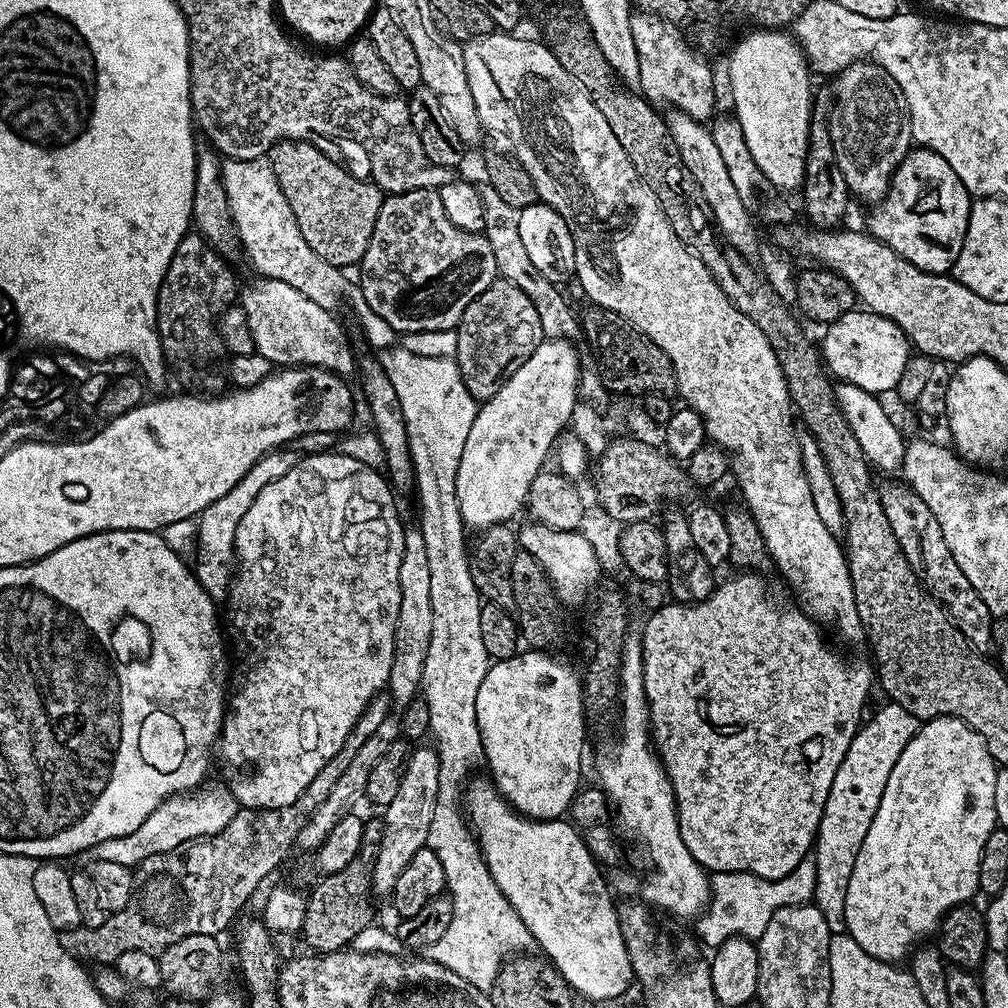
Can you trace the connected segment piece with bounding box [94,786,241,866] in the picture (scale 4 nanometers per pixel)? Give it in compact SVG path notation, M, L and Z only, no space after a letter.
M204 786L191 794L181 794L164 800L153 810L150 818L146 818L146 822L142 822L142 826L138 826L138 830L134 830L128 836L103 840L101 844L96 845L95 859L135 866L146 858L150 858L150 854L175 852L176 848L182 846L182 842L187 840L202 840L216 836L223 828L230 826L230 822L240 811L241 806L234 798L231 787L208 787Z

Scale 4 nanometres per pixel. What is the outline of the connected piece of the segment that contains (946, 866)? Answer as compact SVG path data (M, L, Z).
M953 716L923 721L914 738L906 742L902 754L898 754L898 762L894 762L894 770L890 770L882 802L878 802L878 814L874 814L874 822L866 830L866 839L850 874L850 886L846 886L844 927L866 954L900 962L939 929L940 919L951 908L971 901L980 886L978 862L982 846L986 846L986 838L998 826L994 814L997 767L984 739L966 722Z

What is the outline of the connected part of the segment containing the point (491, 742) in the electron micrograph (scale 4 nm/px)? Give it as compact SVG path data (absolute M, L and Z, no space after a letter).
M524 650L515 656L505 660L497 660L491 665L482 678L482 686L478 686L478 698L476 699L476 717L478 718L478 730L480 731L480 741L484 747L483 759L488 760L490 779L495 784L500 795L508 801L510 807L521 812L523 816L530 820L558 820L561 819L571 809L572 799L582 787L580 781L580 759L584 756L584 720L586 721L586 709L584 707L584 690L582 687L582 676L568 664L563 664L560 660L548 656L544 650Z

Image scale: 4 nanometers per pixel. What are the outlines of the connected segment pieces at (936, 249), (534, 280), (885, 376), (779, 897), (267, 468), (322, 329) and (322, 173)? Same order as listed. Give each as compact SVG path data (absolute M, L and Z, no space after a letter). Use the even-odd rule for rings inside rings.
M916 146L896 167L887 194L868 216L866 231L923 272L948 274L962 250L972 201L946 158Z
M485 183L479 191L484 203L485 216L485 228L482 235L490 242L490 250L494 254L499 279L514 282L514 286L518 286L518 290L522 290L522 294L526 294L526 298L534 302L538 322L542 322L542 330L547 339L579 341L582 336L580 316L568 305L567 298L560 293L561 289L546 278L542 278L542 273L534 267L534 262L530 262L528 251L518 234L517 209L511 208L507 202L502 202L494 186Z
M853 310L842 314L823 330L822 360L827 371L837 376L837 381L877 394L891 393L898 386L910 357L910 341L893 320L867 310Z
M810 854L783 878L764 879L749 872L716 872L709 879L709 899L704 913L695 919L695 937L716 949L731 936L757 941L770 922L776 909L796 907L814 898L814 882L817 881L815 855Z
M277 450L265 454L258 463L250 466L250 470L246 470L242 482L238 482L238 486L234 486L234 490L226 490L226 494L222 494L222 498L218 498L218 502L210 502L210 506L206 506L206 510L200 513L198 517L200 533L196 543L194 571L198 582L208 591L209 596L213 598L227 597L236 574L238 522L242 522L242 514L246 514L246 510L250 510L254 498L258 498L258 494L262 494L262 490L266 490L266 486L270 486L270 482L282 478L282 474L286 474L295 466L298 459L297 453L288 451L292 450Z
M256 278L248 289L241 291L238 305L246 314L253 338L255 355L266 358L273 366L325 368L337 376L351 377L352 348L344 328L333 313L312 302L285 282Z
M280 140L267 158L311 250L343 270L350 269L351 264L359 265L366 246L370 246L370 234L374 234L374 222L378 222L378 210L385 198L379 186L370 180L357 180L343 164L304 140Z

